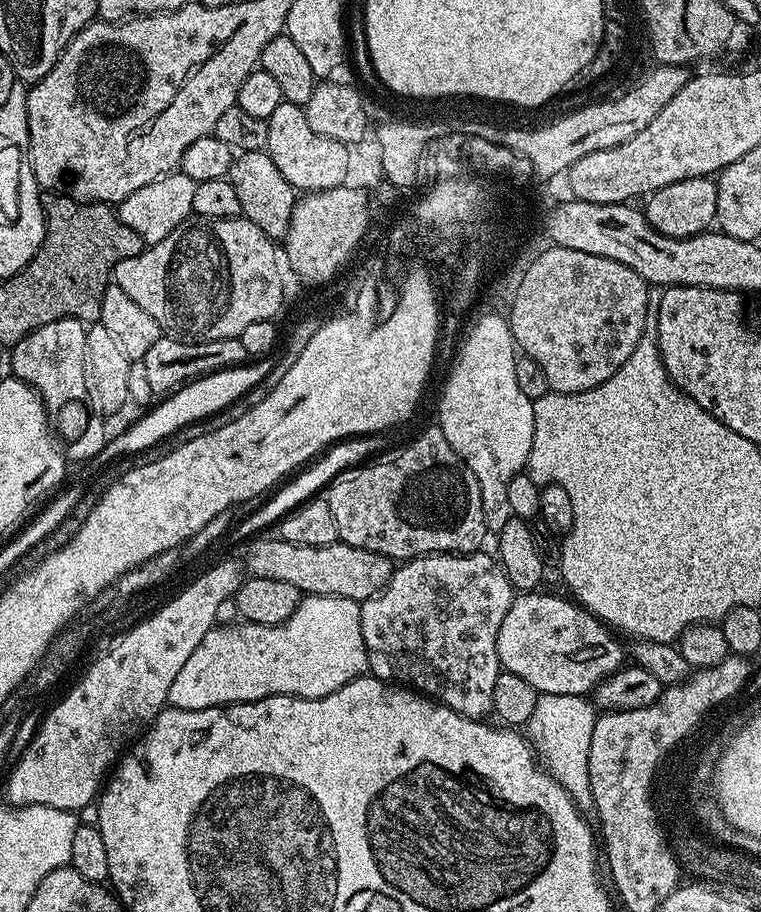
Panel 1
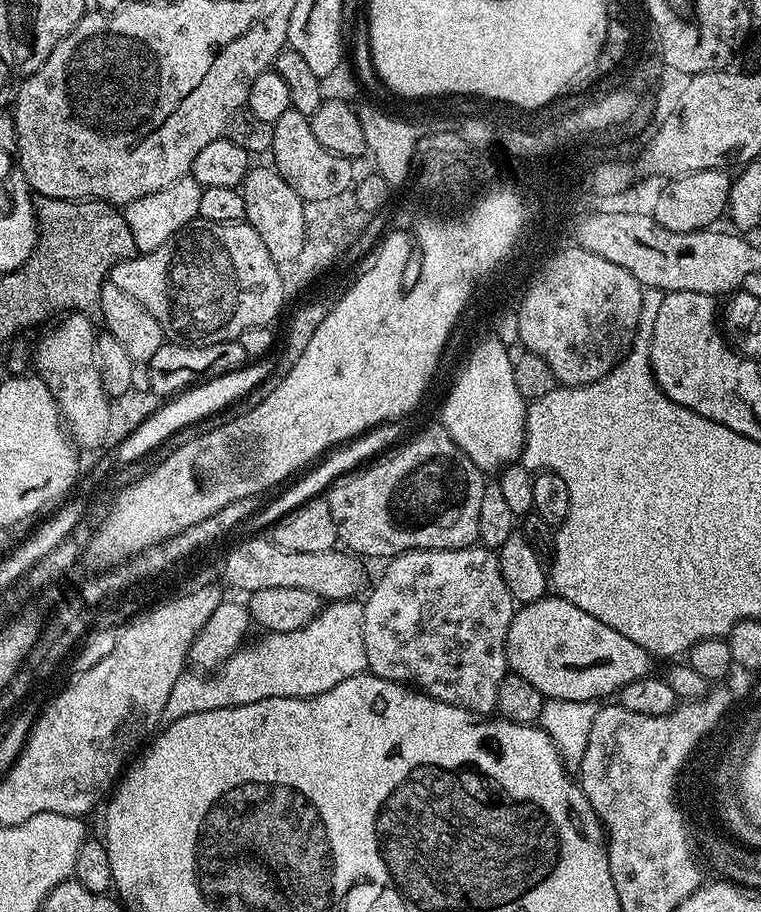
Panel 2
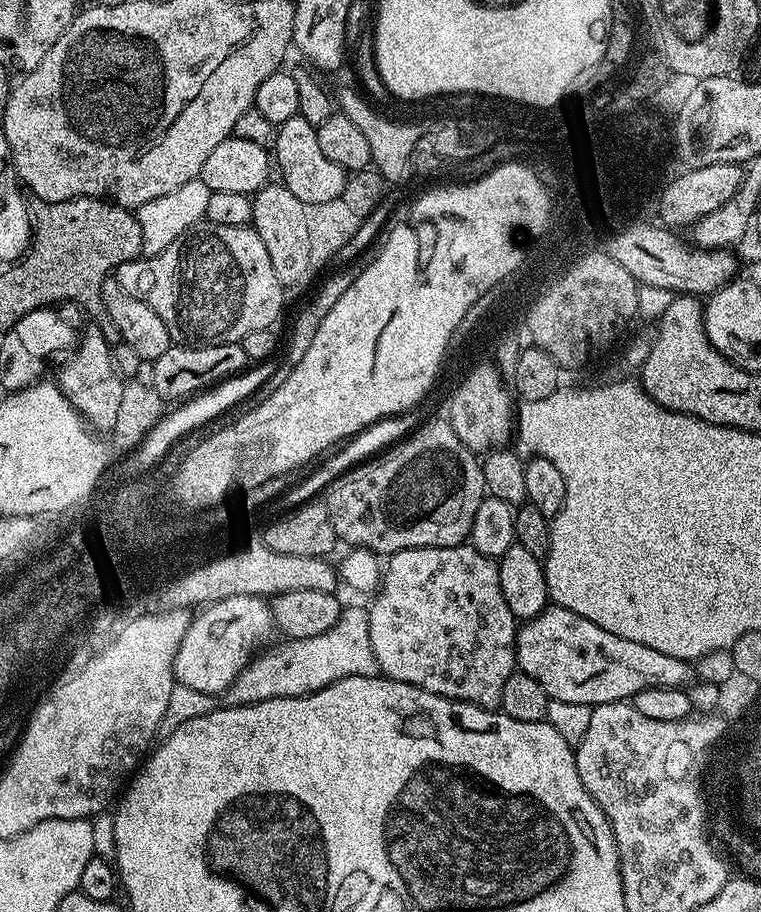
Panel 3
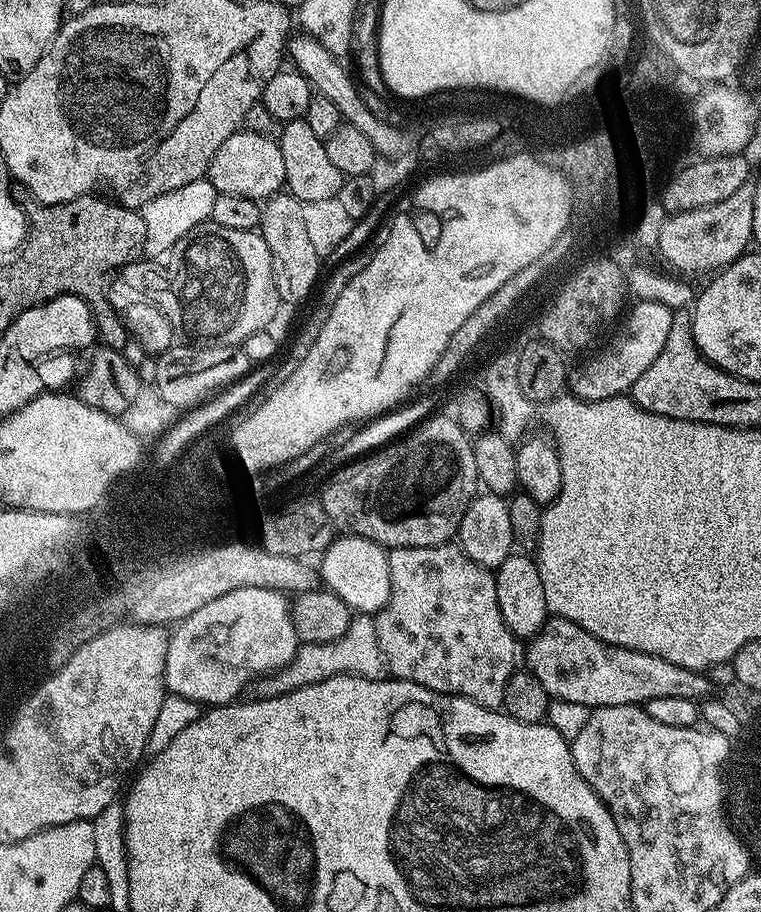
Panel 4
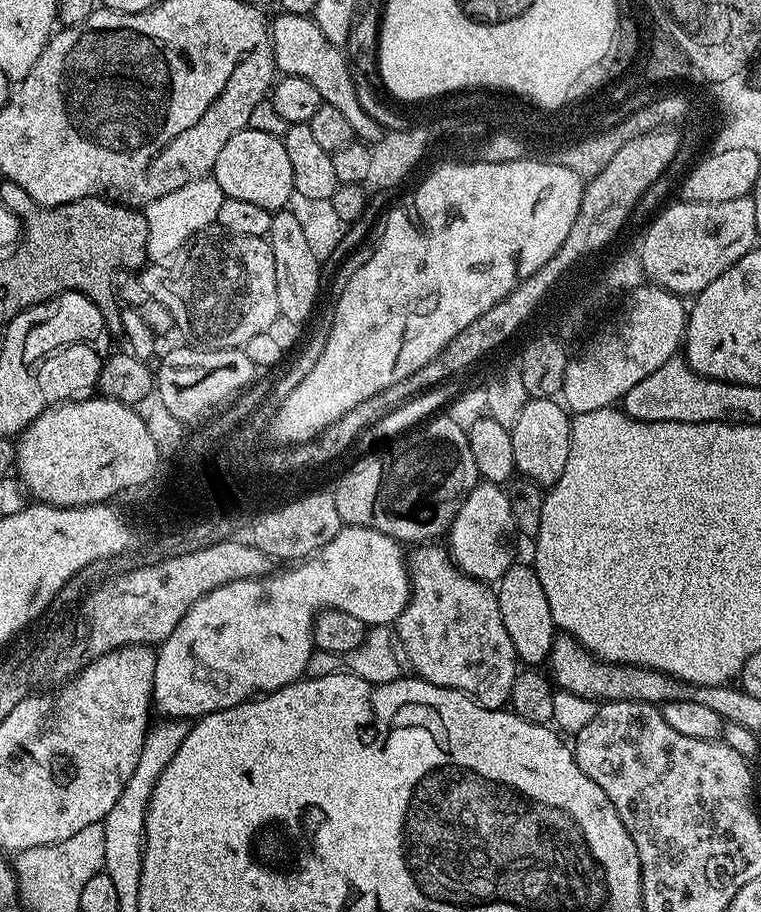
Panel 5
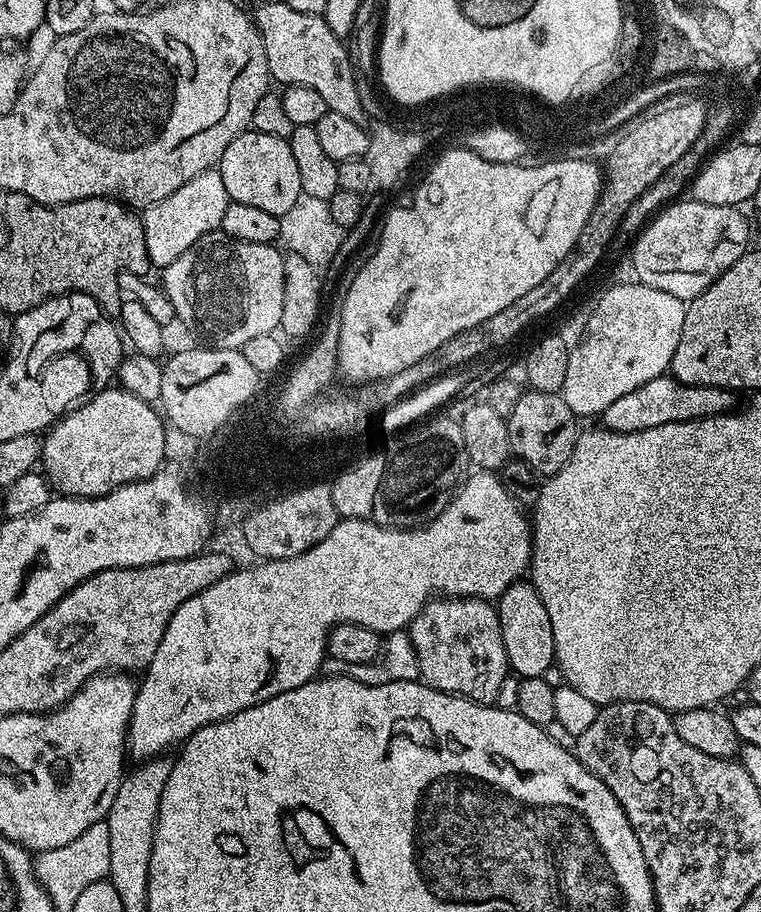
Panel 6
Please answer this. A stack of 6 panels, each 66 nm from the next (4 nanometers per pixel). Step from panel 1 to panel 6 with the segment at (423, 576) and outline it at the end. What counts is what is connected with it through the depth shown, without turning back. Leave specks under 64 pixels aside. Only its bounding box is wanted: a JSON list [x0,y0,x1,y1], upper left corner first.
[406,596,510,705]

